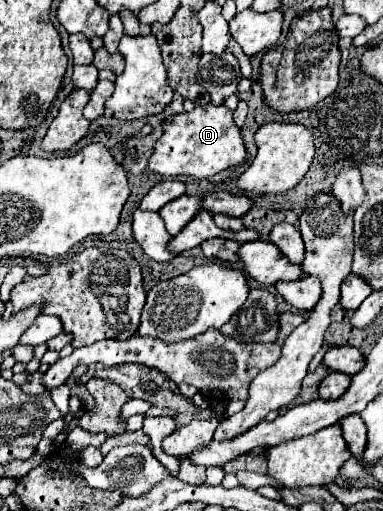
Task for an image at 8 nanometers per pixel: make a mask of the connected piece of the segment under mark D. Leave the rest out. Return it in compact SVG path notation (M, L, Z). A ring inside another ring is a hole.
M226 105L196 107L192 113L180 113L162 123L162 137L154 145L154 153L148 161L148 169L164 177L194 177L206 179L228 167L244 161L246 149L240 129L232 121L232 111Z

